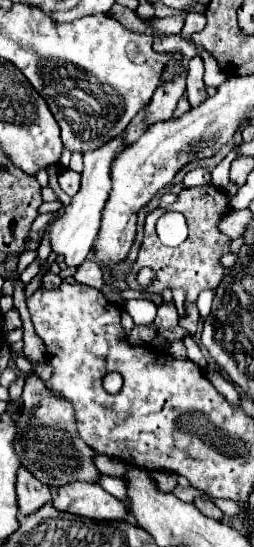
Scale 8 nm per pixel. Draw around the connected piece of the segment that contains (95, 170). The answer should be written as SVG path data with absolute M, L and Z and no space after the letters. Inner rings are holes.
M116 136L114 140L106 142L102 148L86 152L84 154L84 170L82 170L82 186L76 196L72 196L70 206L64 210L64 216L54 224L50 232L50 242L52 242L52 252L64 260L68 266L78 266L86 260L86 254L94 246L94 240L98 236L100 228L100 218L102 218L102 208L106 206L106 200L110 196L112 180L110 180L110 168L112 162L116 160L118 152L126 148L124 136Z

